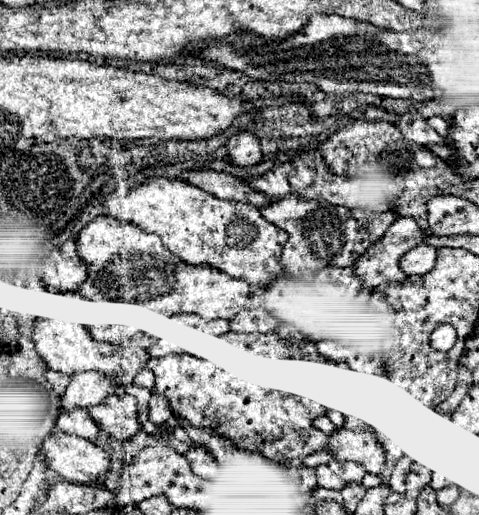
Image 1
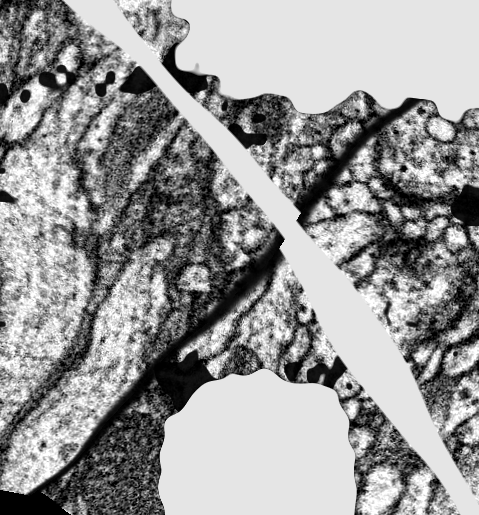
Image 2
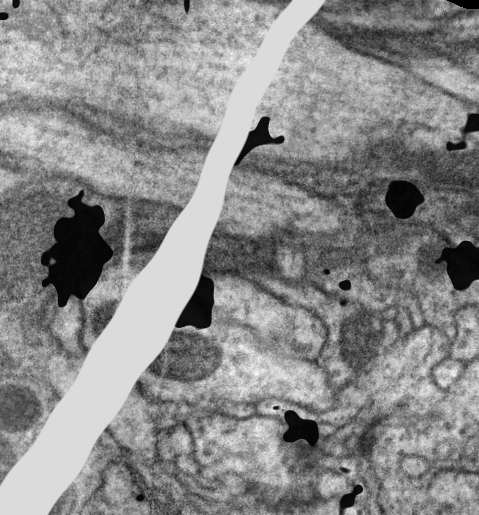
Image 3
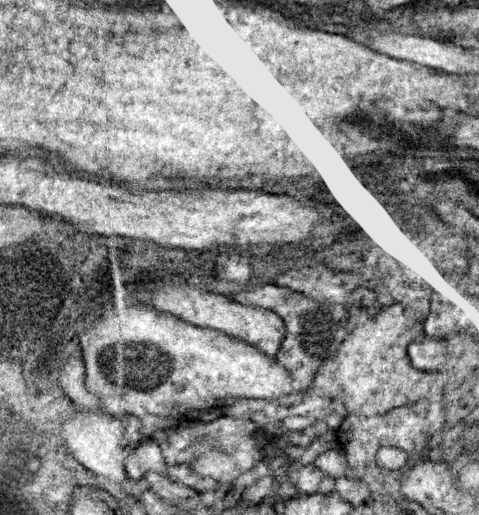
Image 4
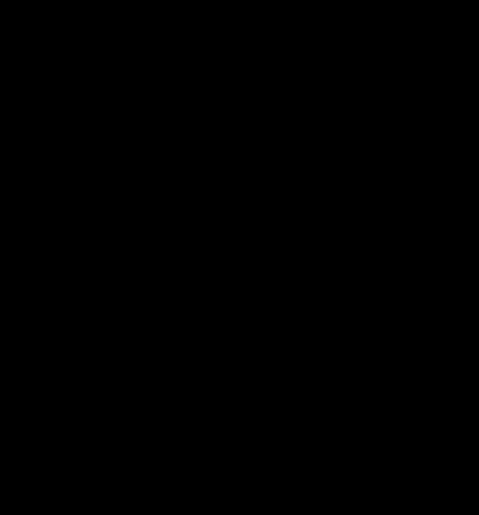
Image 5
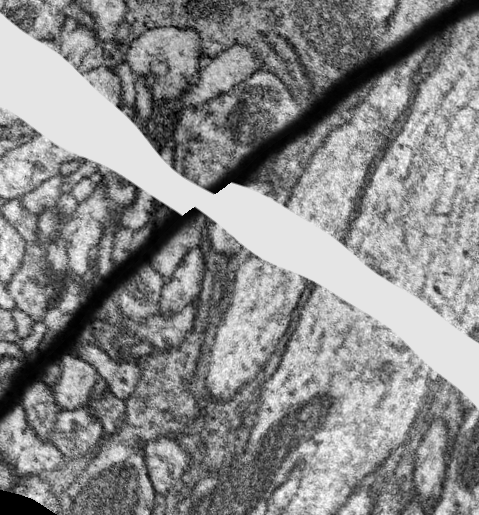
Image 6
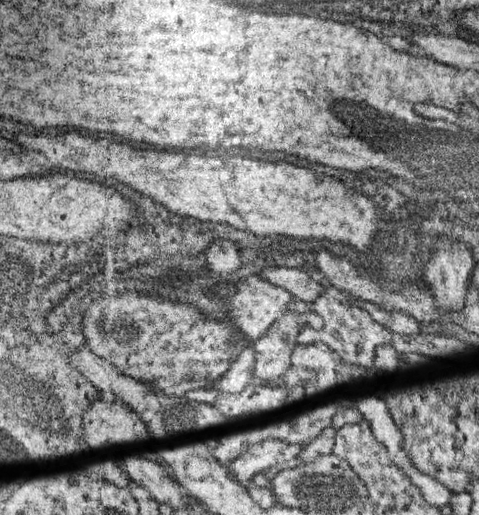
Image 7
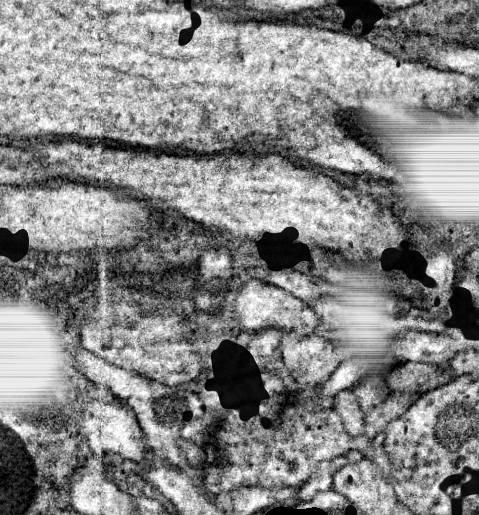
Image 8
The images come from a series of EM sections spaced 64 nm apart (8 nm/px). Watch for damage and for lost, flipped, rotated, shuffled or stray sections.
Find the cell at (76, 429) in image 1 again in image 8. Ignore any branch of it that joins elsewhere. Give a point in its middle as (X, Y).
(94, 496)

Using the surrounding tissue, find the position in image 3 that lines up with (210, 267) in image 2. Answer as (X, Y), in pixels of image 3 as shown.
(308, 262)

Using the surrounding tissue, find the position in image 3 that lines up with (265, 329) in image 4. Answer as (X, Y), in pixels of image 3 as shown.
(310, 335)

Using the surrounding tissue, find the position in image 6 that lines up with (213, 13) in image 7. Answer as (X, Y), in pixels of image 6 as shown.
(477, 289)

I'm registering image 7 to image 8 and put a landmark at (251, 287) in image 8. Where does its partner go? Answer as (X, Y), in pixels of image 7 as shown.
(258, 289)

